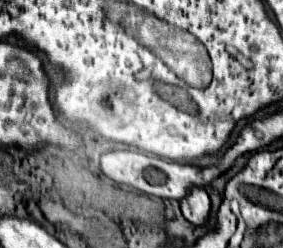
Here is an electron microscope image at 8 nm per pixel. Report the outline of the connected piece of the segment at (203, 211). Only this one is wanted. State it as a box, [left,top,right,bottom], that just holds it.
[180,188,210,226]

